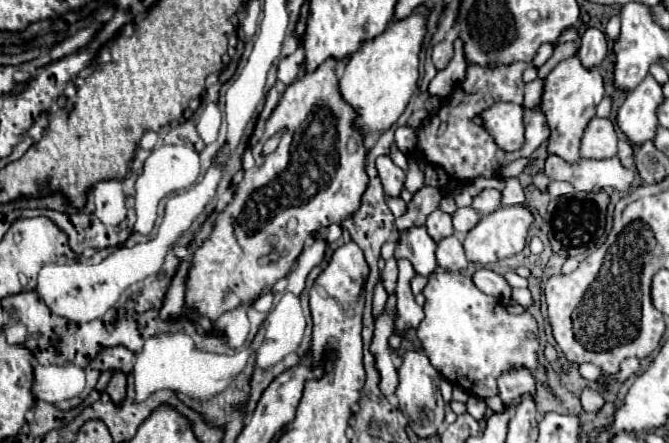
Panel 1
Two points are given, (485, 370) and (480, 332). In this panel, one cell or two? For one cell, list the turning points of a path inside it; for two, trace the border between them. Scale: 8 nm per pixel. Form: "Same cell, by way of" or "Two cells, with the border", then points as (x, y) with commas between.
Same cell, by way of (484, 369)

